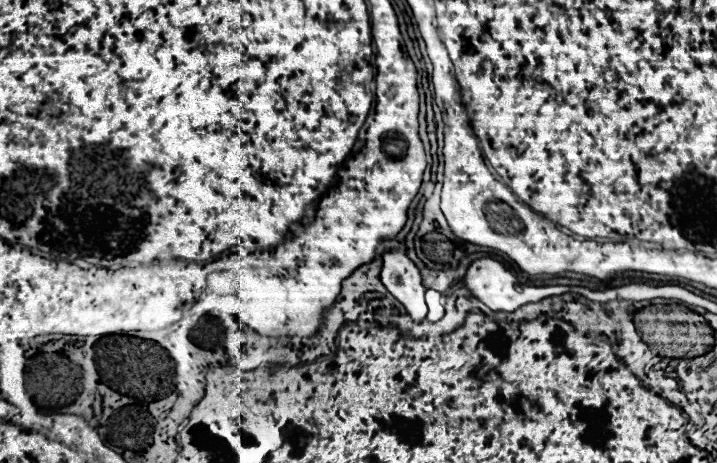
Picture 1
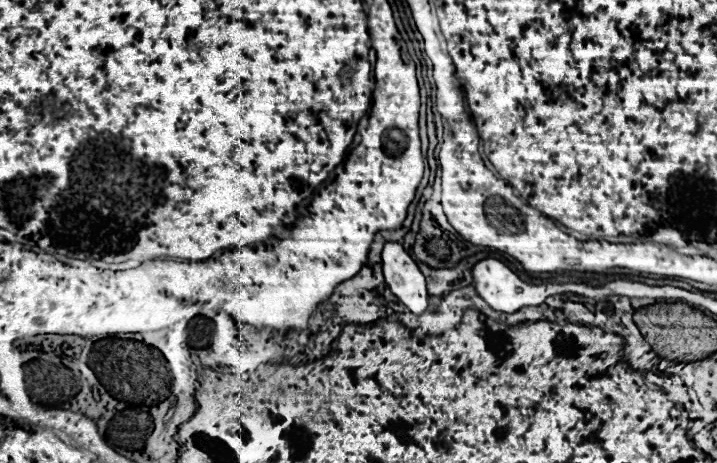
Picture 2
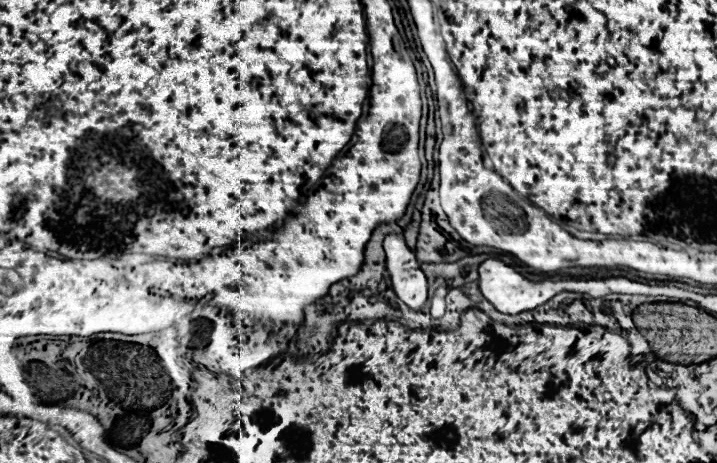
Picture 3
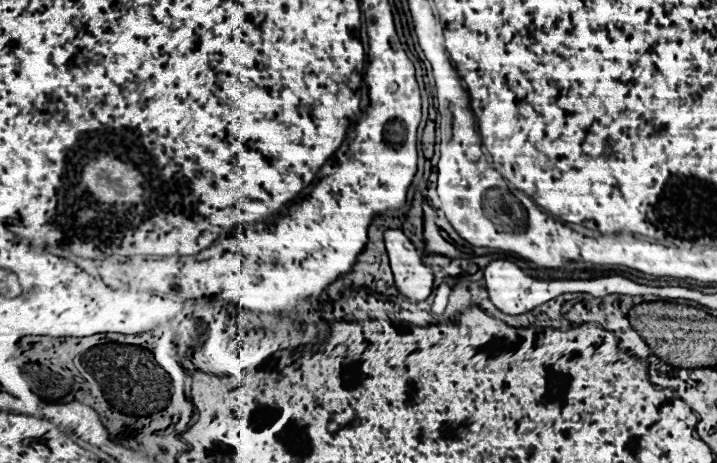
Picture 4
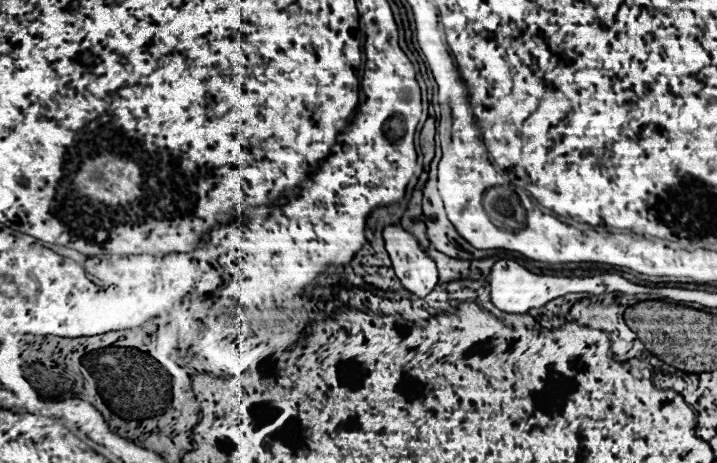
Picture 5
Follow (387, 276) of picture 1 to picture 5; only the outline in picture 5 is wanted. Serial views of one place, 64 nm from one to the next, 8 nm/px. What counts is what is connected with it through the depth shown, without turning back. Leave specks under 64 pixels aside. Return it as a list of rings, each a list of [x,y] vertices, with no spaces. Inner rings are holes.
[[[386,226],[384,240],[392,268],[402,286],[418,298],[428,296],[438,282],[438,270],[436,264],[418,246],[418,240],[398,226]]]

